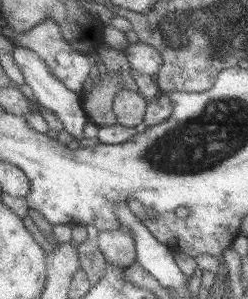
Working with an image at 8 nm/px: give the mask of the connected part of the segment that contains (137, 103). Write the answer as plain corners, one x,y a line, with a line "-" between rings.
120,89
114,97
113,111
121,125
136,127
145,121
147,105
147,101
138,92

